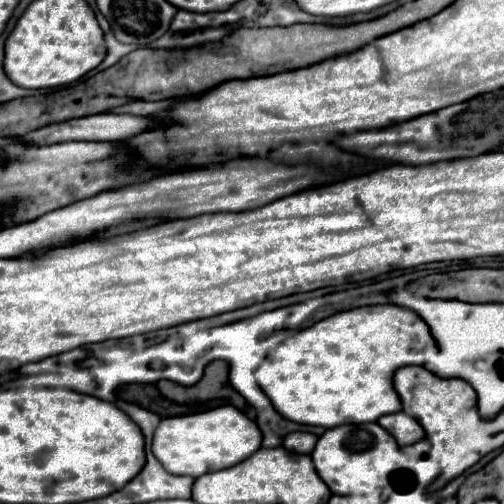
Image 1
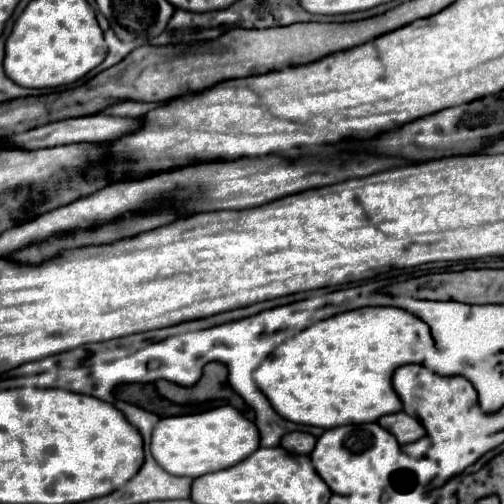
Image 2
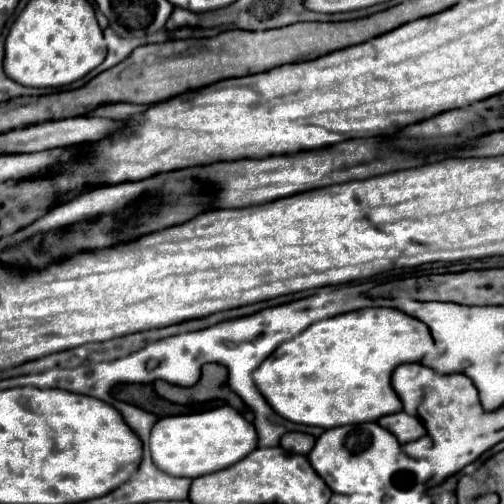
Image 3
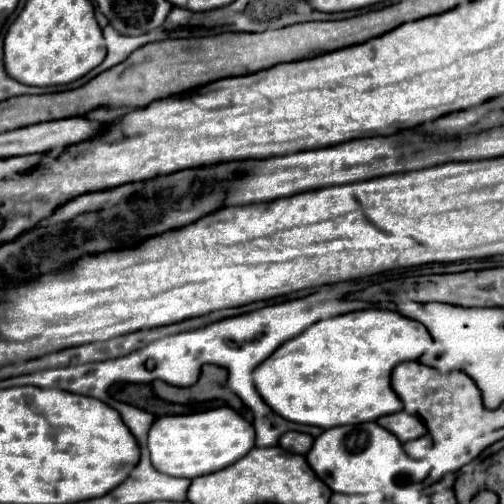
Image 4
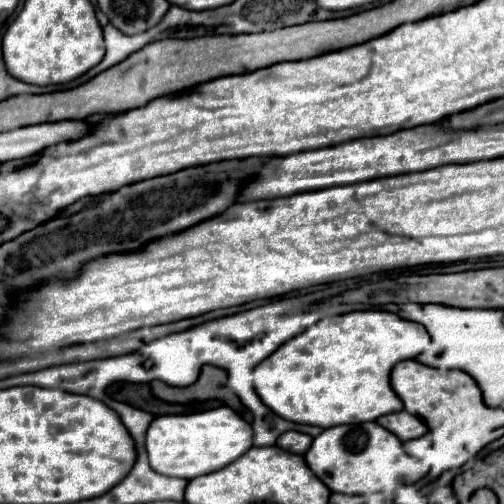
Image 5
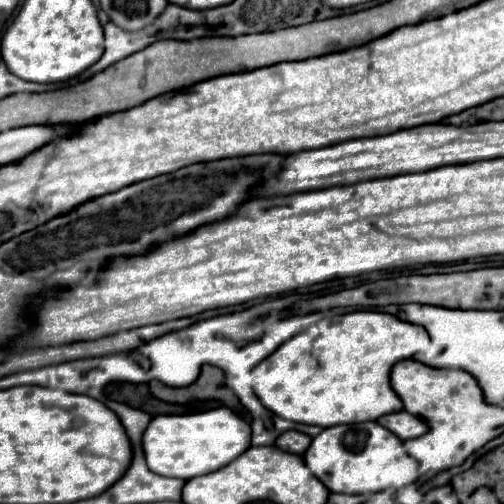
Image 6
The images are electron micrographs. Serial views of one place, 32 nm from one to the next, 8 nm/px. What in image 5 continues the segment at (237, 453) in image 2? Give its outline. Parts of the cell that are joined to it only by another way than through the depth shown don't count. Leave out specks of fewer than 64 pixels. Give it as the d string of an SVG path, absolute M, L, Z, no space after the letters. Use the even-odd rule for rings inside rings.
M228 406L184 416L158 416L152 420L146 432L150 468L154 468L158 474L184 480L216 472L240 458L244 452L248 452L248 448L252 448L252 428Z

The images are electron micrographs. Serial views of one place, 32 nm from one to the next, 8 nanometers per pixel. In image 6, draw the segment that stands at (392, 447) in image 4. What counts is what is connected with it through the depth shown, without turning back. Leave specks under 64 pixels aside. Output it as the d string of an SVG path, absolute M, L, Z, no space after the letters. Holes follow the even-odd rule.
M378 422L324 428L304 452L304 462L330 492L344 494L372 494L386 488L404 488L420 476L418 462L406 454L402 440Z

